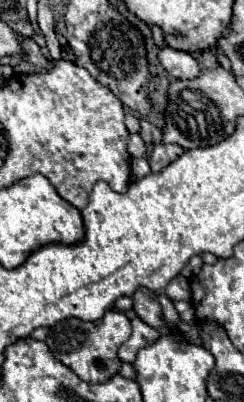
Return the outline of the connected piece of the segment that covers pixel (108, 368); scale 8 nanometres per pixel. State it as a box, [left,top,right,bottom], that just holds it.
[46,309,132,383]

